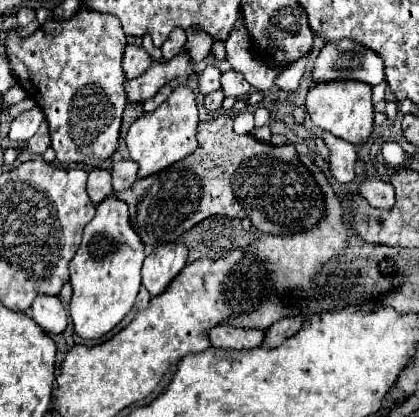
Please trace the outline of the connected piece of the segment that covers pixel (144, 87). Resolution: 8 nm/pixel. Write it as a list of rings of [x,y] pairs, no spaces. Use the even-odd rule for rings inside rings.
[[[183,49],[183,53],[179,53],[179,57],[173,57],[167,63],[165,61],[153,63],[141,77],[127,81],[125,95],[131,103],[145,103],[167,81],[177,79],[177,77],[189,77],[189,75],[193,75],[193,63],[187,61],[187,51]]]

